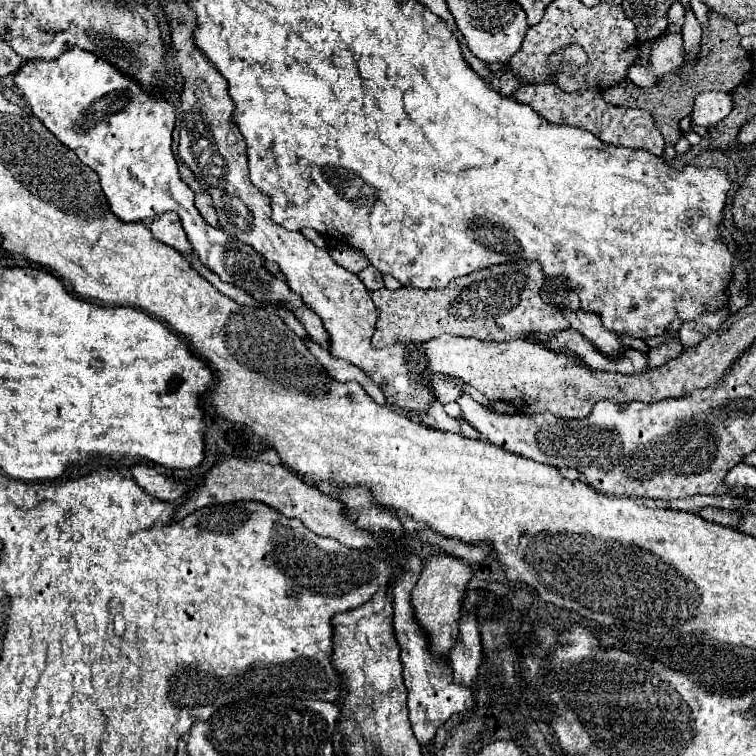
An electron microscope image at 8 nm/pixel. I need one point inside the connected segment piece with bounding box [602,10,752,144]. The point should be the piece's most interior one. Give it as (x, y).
(722, 63)

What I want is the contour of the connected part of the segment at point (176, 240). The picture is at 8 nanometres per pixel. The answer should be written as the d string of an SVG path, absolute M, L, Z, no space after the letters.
M162 214L162 216L156 216L154 222L150 224L150 232L154 234L156 240L172 246L174 250L178 250L180 254L184 256L190 256L192 254L192 246L182 230L182 224L180 224L180 218L176 214Z

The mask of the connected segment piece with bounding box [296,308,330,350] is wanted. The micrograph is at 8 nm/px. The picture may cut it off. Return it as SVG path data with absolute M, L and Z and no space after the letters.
M300 308L300 310L296 310L296 318L304 324L304 328L306 328L308 336L312 338L312 342L316 342L322 348L330 350L330 338L328 338L328 332L322 326L318 314L314 314L310 308Z

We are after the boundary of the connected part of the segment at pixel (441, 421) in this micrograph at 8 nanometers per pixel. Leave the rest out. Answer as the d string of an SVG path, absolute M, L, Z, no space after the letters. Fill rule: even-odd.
M438 400L430 402L428 404L428 410L420 412L420 418L422 418L422 422L426 422L432 428L446 430L446 432L460 432L460 422L456 418L450 418L444 412L444 408L442 408L442 404Z

